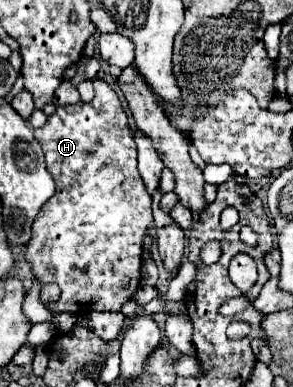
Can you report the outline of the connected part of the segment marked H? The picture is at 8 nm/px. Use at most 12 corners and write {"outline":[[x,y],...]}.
{"outline":[[107,81],[35,129],[25,259],[53,311],[121,311],[151,195]]}

